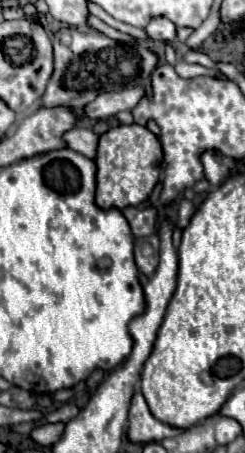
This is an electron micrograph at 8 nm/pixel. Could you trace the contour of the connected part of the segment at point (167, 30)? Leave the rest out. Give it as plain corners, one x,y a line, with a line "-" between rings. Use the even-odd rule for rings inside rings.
155,17
147,27
145,27
147,35
153,41
163,41
163,43
171,43
175,41
175,25
165,19
165,17

